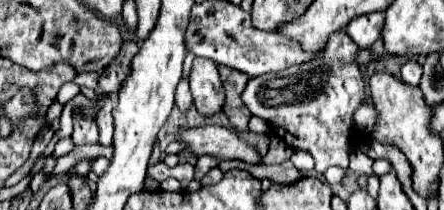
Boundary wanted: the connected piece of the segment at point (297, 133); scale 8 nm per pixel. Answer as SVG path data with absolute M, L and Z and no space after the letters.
M337 31L329 37L321 57L293 65L285 71L253 77L241 95L247 109L253 115L263 117L289 147L311 153L315 159L315 171L319 173L331 165L347 169L351 149L355 149L353 139L365 137L361 133L353 137L353 129L357 129L353 113L365 103L365 79L355 61L357 51L359 47L349 35Z

